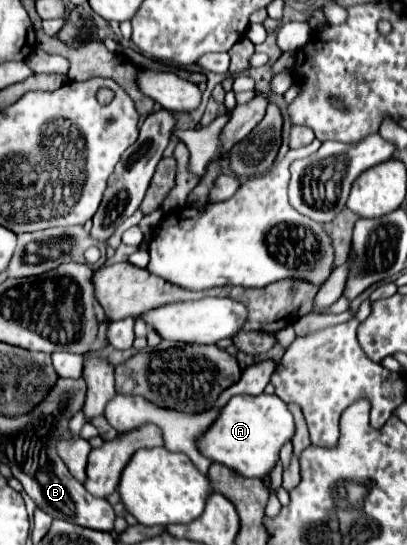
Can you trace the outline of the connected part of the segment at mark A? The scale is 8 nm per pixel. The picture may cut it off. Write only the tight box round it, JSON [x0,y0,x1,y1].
[196,395,294,477]

